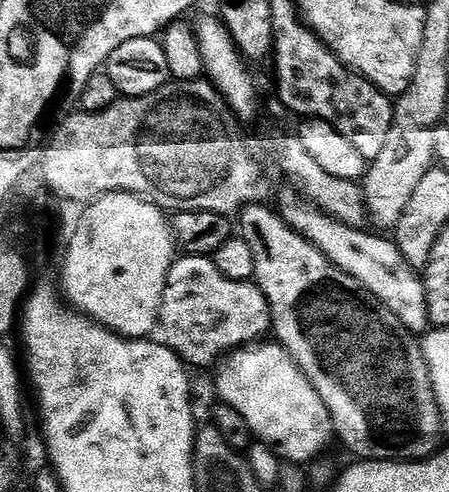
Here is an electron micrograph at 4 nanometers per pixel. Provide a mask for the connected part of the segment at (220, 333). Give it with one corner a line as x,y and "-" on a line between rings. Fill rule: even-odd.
188,253
182,257
178,257
167,272
162,306
156,317
156,321
161,322
160,337
164,345
174,350
182,362
190,367
209,366
216,358
223,357
228,350
233,350
244,342
253,342
256,338
270,333
269,305
256,284
252,281
236,282
223,276
223,272
219,272
217,265
213,263
212,257

